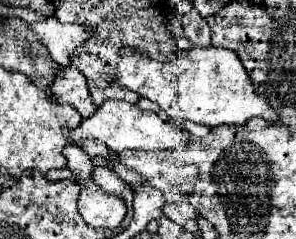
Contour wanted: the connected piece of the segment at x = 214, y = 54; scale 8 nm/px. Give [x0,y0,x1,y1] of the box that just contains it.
[118,46,280,128]

